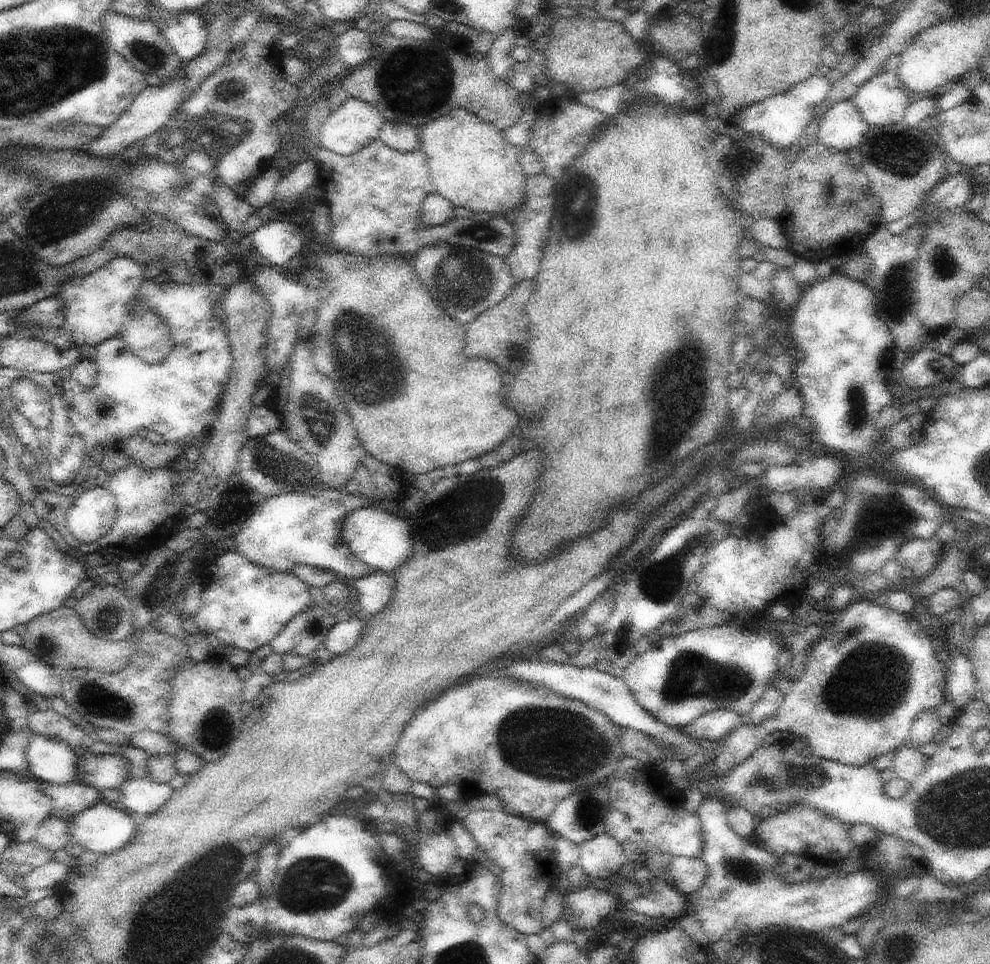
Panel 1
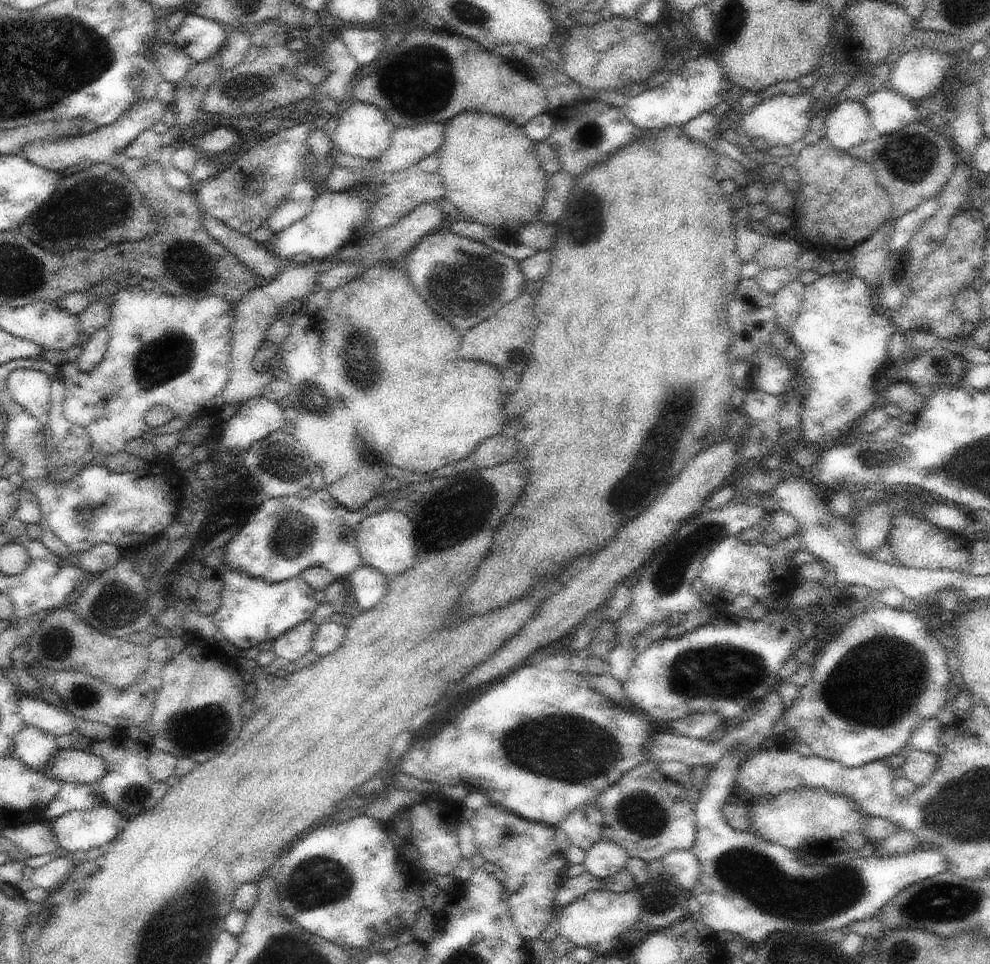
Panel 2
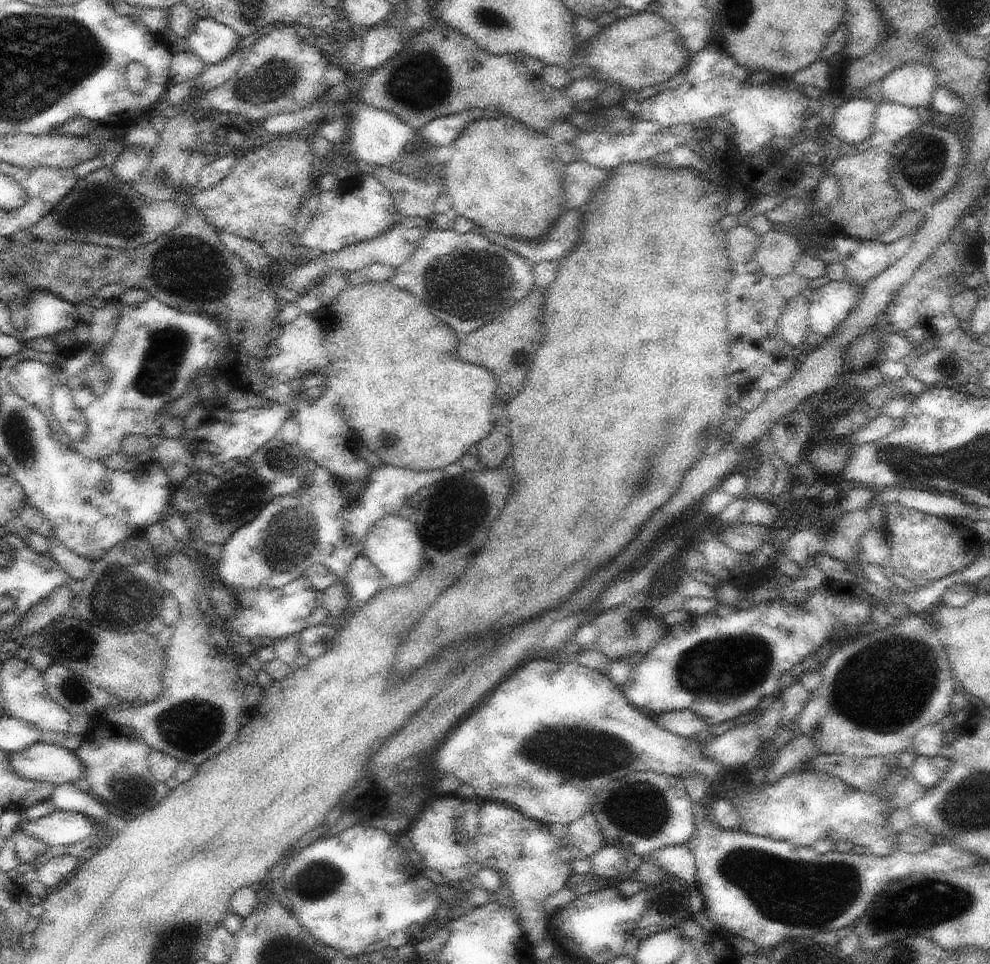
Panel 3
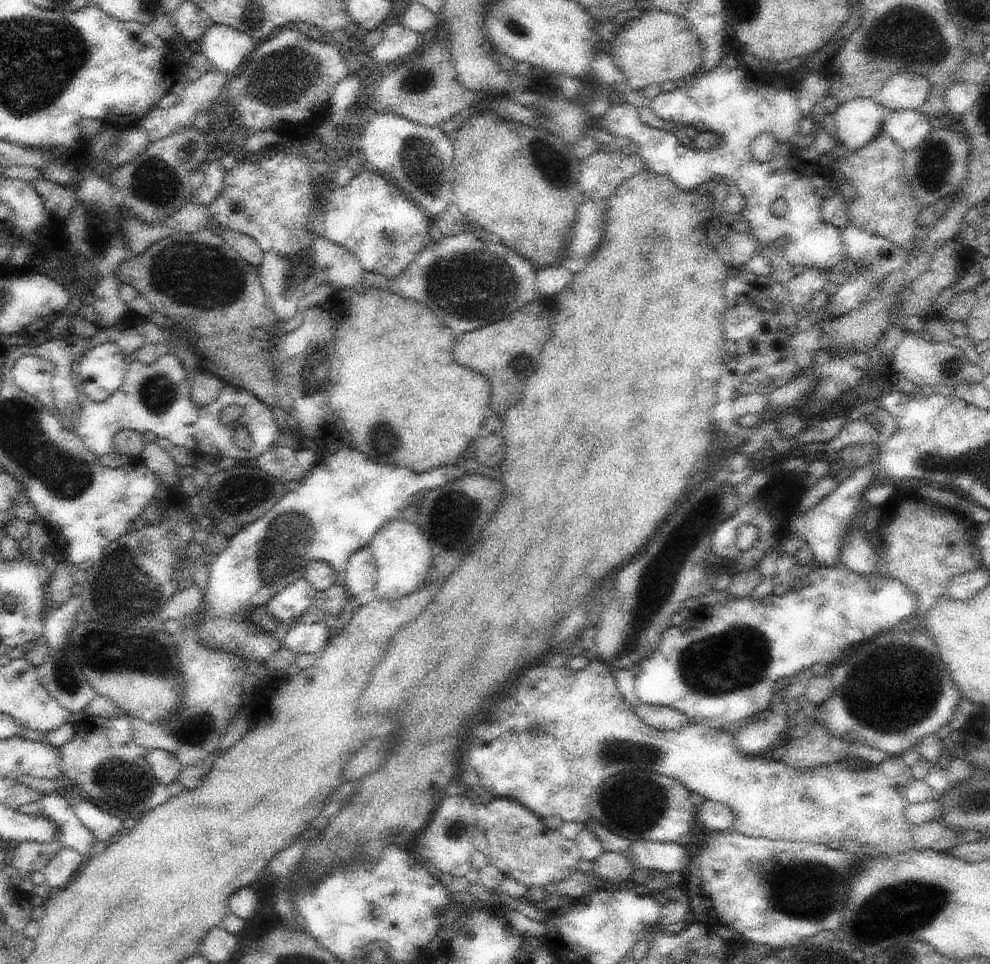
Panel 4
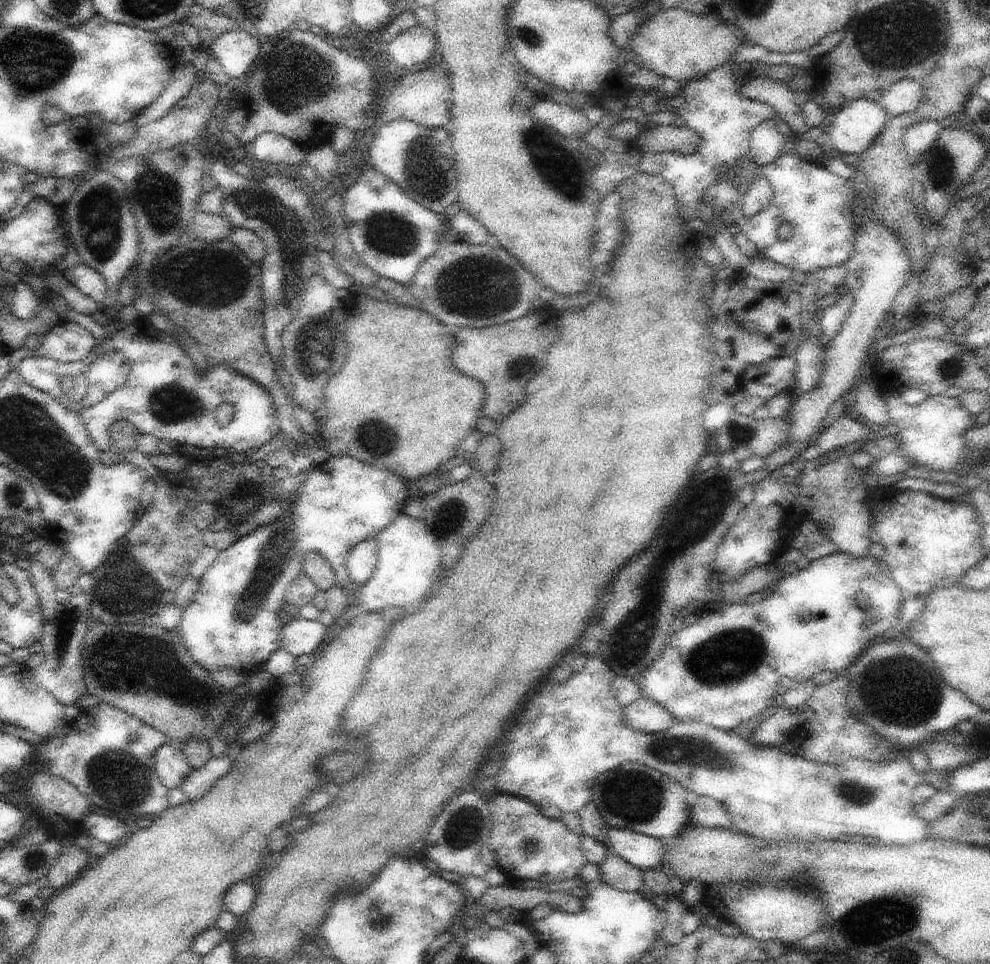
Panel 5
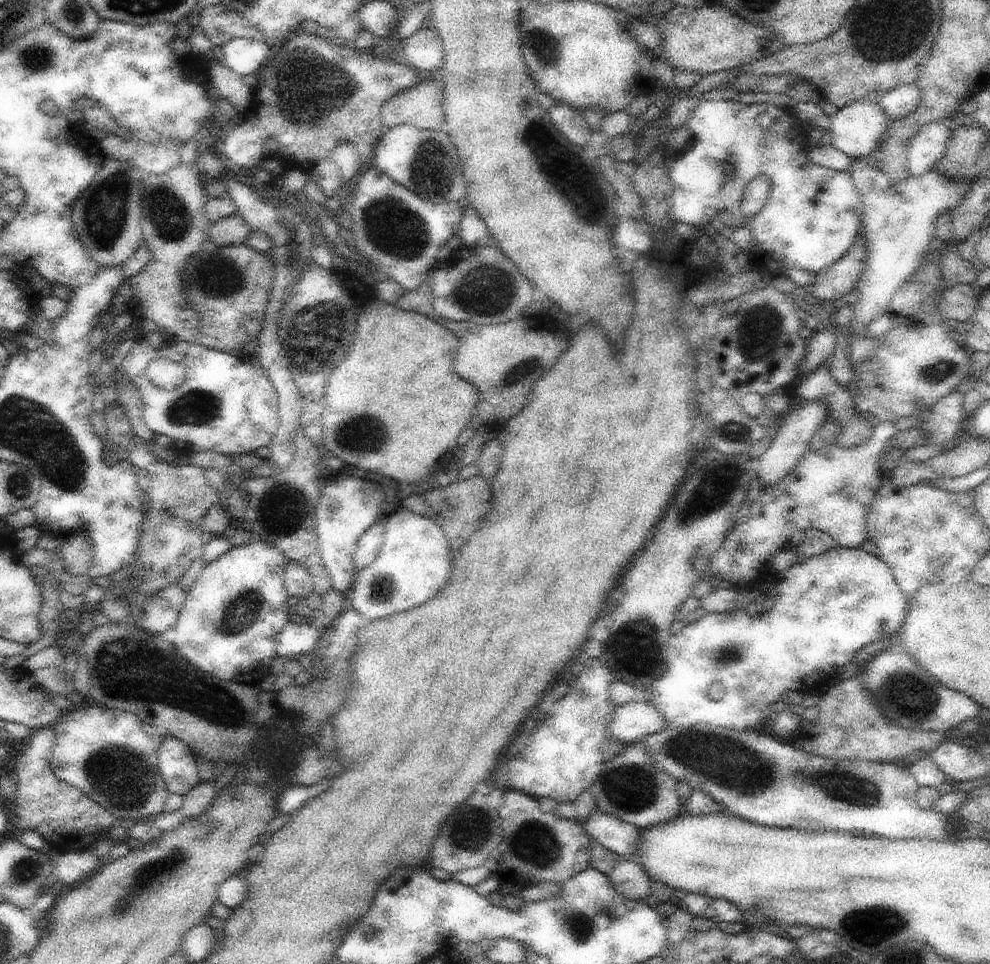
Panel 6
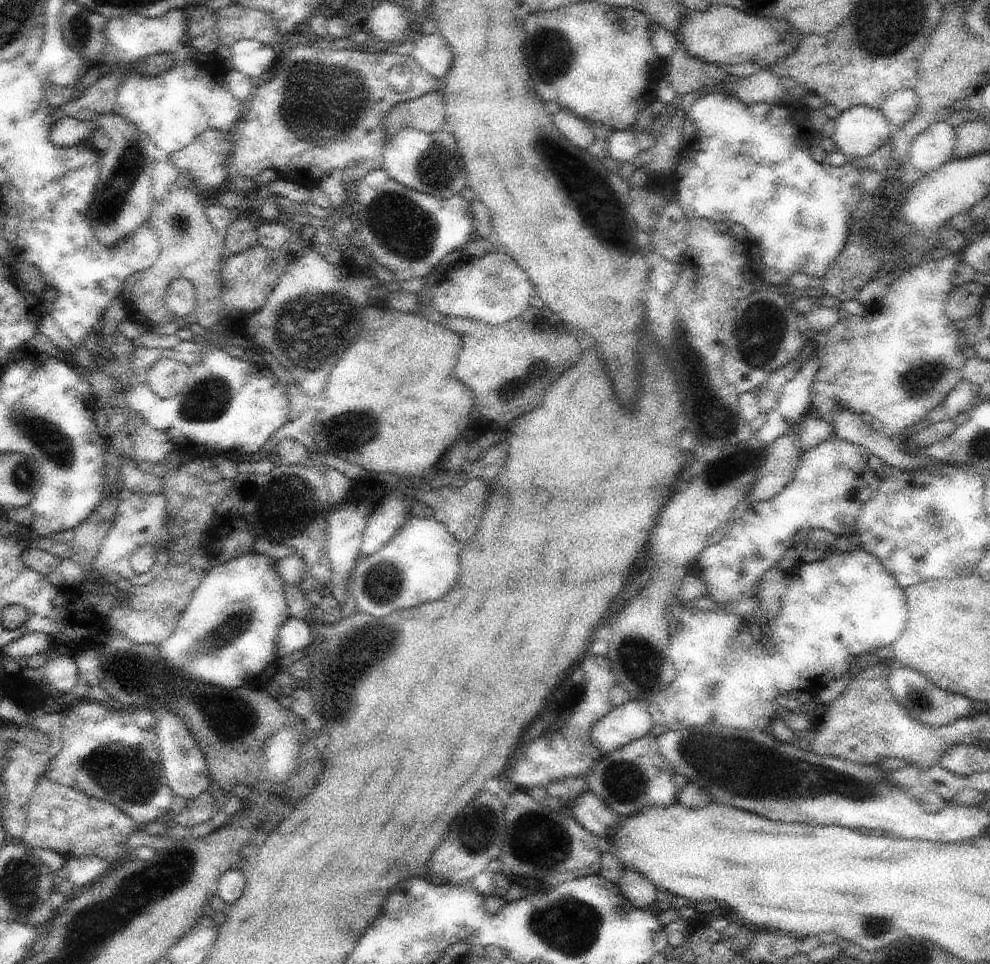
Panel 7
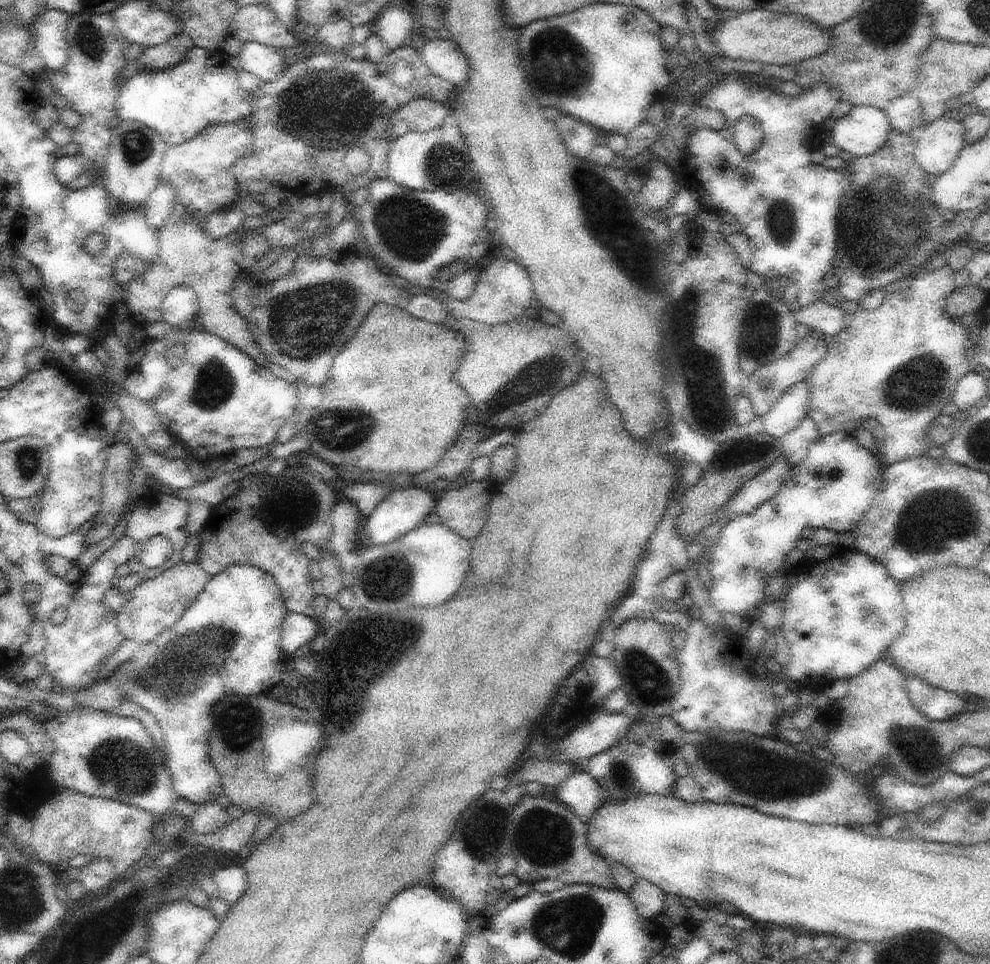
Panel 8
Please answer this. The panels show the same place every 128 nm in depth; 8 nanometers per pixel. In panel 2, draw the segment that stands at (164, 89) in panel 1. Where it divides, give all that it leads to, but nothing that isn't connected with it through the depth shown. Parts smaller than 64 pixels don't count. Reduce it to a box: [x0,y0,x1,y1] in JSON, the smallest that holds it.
[20,97,169,174]

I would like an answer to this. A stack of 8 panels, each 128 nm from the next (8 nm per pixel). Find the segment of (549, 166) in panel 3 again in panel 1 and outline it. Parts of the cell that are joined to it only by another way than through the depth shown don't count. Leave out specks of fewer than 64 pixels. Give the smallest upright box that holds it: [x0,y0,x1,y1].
[418,107,528,217]

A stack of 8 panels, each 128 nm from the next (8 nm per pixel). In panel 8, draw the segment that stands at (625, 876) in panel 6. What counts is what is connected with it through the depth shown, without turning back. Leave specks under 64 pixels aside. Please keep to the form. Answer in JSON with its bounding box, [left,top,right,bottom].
[628,877,664,920]

